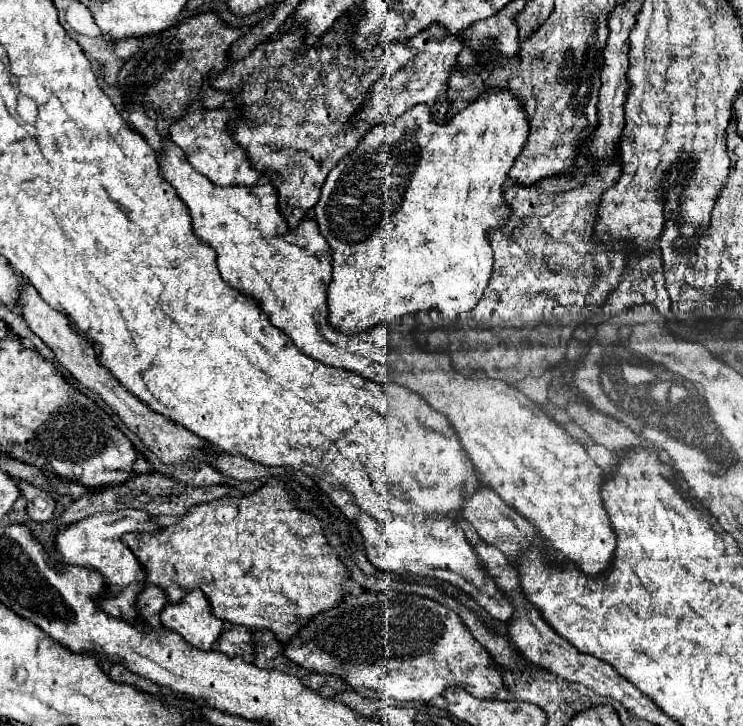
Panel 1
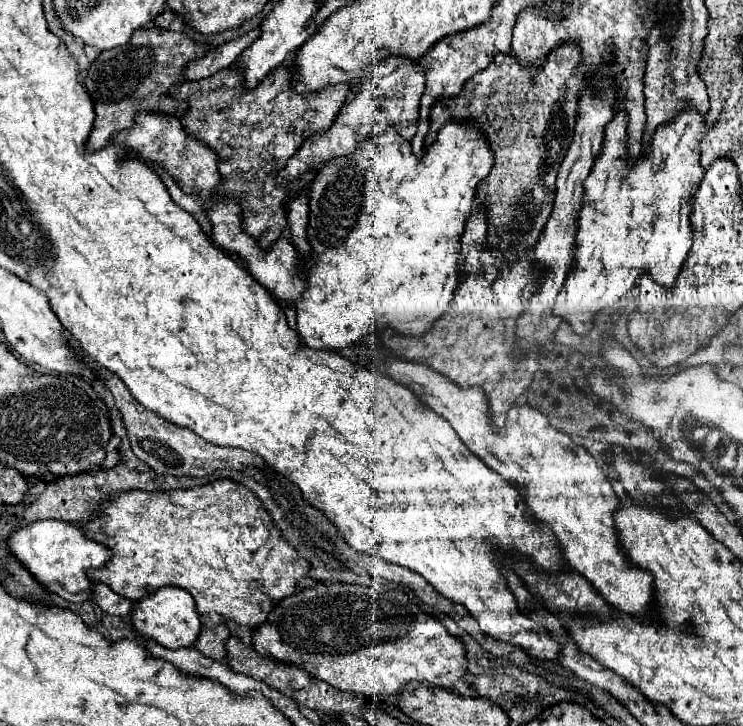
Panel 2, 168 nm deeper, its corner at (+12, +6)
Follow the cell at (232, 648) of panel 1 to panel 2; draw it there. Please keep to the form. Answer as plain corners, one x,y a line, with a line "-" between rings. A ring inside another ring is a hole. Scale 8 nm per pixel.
220,623
214,629
202,629
196,643
194,643
194,649
198,649
204,657
224,661
226,659
224,641
228,639
228,635
230,633
228,633
228,627
224,623

